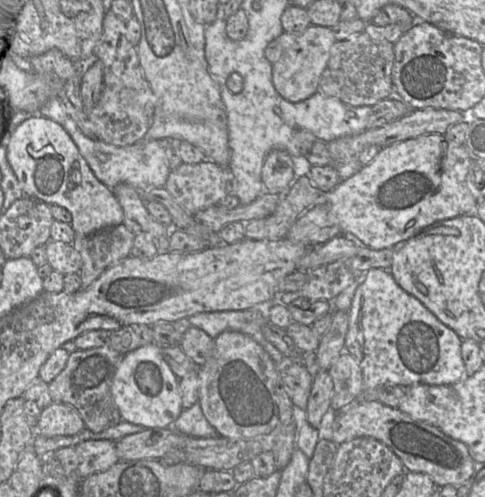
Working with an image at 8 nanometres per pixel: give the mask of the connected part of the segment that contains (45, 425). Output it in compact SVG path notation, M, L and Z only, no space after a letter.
M53 402L42 409L36 422L36 436L71 436L85 429L77 409L71 405Z

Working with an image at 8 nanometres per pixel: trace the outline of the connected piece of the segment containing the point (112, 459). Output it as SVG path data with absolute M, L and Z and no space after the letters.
M87 440L75 446L80 457L76 475L84 479L116 464L119 458L115 445L111 440Z

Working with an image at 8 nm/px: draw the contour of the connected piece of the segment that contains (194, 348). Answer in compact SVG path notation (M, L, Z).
M190 327L180 347L199 366L198 404L219 437L252 439L271 434L278 428L280 405L286 404L280 369L252 337L227 330L212 338L204 330Z

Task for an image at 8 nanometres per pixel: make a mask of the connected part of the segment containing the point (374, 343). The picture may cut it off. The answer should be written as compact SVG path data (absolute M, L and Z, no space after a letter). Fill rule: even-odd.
M374 268L363 274L347 314L345 352L357 360L363 376L363 390L358 400L364 395L375 394L375 389L384 385L445 385L468 376L461 356L462 339L417 298L403 290L389 270Z

